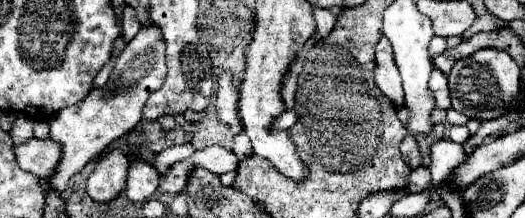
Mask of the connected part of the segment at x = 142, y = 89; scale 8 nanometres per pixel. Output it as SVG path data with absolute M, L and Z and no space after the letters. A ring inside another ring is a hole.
M155 25L143 27L119 55L107 85L91 91L81 103L61 109L63 159L57 167L57 173L51 179L43 181L43 191L63 191L71 175L81 171L93 157L97 159L109 143L129 133L139 123L141 109L149 99L151 91L157 91L163 85L165 75L165 39L161 35L161 29Z

